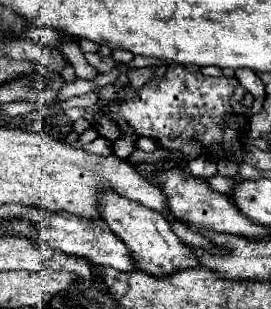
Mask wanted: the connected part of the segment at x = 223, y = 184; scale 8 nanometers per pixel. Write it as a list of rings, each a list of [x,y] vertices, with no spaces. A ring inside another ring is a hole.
[[[218,174],[208,178],[207,182],[213,189],[224,194],[230,194],[237,183],[237,180],[233,177],[224,177]]]

